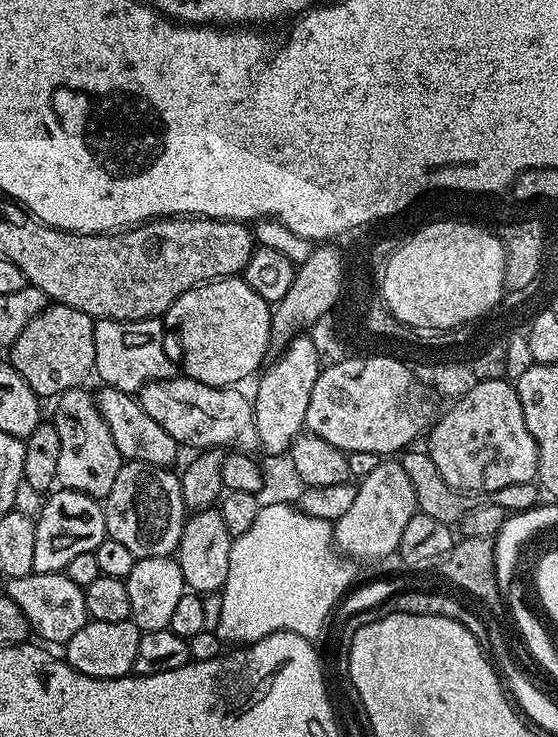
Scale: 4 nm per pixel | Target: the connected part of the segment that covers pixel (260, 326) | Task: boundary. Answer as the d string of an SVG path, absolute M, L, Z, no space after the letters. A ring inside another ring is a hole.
M225 278L222 280L210 280L206 284L200 284L196 288L186 290L186 294L182 294L169 306L167 319L172 319L176 323L176 332L180 335L180 352L184 355L184 364L182 360L183 375L189 376L192 380L202 382L206 386L218 386L219 388L226 388L229 386L239 385L239 380L244 380L247 376L255 377L261 371L262 365L265 363L264 355L270 352L270 345L272 343L272 308L268 301L263 300L258 294L254 294L254 290L250 290L248 283L243 278Z

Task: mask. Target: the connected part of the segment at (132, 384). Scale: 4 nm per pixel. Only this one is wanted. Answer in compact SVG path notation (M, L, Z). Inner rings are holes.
M159 319L150 320L96 320L94 323L95 375L104 379L109 388L139 393L152 380L169 380L177 375L178 364L168 357L164 345L164 328Z

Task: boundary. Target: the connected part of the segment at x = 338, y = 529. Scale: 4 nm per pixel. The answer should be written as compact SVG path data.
M384 458L370 474L366 474L359 481L356 493L354 494L354 503L342 518L334 522L334 544L345 557L353 561L359 560L384 560L388 555L395 553L402 542L402 532L406 530L406 524L410 518L418 512L416 499L414 498L414 486L410 486L410 477L406 470L395 459Z

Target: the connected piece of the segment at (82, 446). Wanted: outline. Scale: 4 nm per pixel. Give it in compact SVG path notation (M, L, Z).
M84 386L71 388L54 400L54 423L58 430L58 443L62 445L58 454L56 484L60 488L84 492L87 496L107 498L114 486L114 478L118 478L118 470L126 461L114 444L114 434L110 434L110 426L106 426L102 418L95 395L86 389Z

